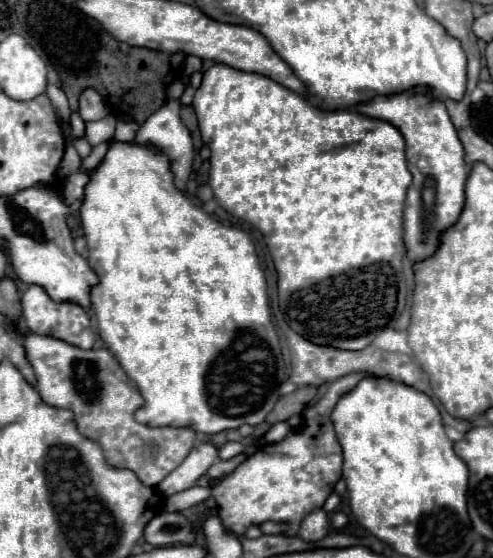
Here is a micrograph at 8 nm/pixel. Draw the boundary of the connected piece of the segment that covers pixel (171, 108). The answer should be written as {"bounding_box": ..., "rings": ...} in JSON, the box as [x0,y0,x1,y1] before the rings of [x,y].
{"bounding_box":[131,101,193,191],"rings":[[[167,101],[139,127],[131,143],[153,145],[161,149],[171,163],[175,187],[179,191],[185,191],[185,183],[191,173],[193,143],[187,127],[179,119],[179,109],[181,109],[179,101]]]}

